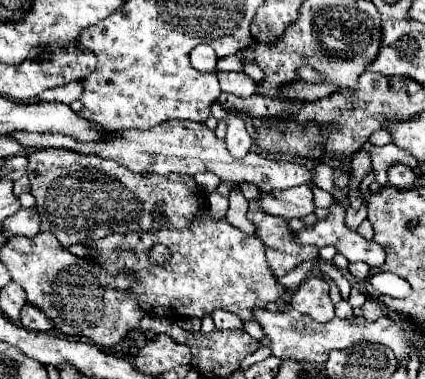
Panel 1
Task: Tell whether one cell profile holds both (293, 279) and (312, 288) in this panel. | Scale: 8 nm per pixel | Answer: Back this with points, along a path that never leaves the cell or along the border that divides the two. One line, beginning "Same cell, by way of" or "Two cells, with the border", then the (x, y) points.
Two cells, with the border (290, 292), (295, 291), (298, 288), (298, 286), (300, 286), (300, 284), (302, 284), (302, 282), (308, 279), (311, 275)

